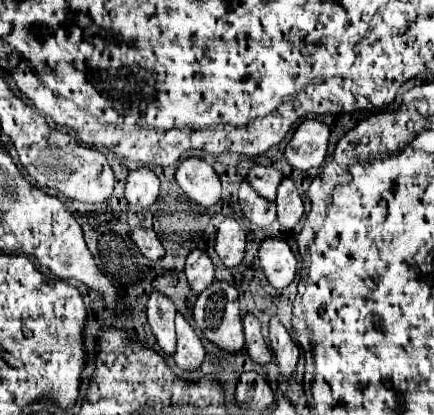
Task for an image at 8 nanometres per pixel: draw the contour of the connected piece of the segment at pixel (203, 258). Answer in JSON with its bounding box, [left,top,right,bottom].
[185,249,215,293]

